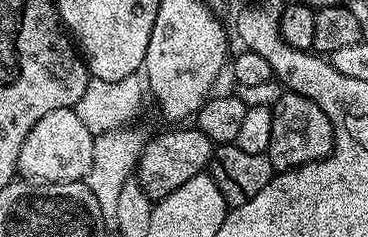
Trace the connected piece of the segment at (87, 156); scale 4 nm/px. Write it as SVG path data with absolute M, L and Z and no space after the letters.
M75 108L55 109L26 135L22 151L18 151L16 168L21 178L29 181L84 181L94 159L94 136L78 119Z

